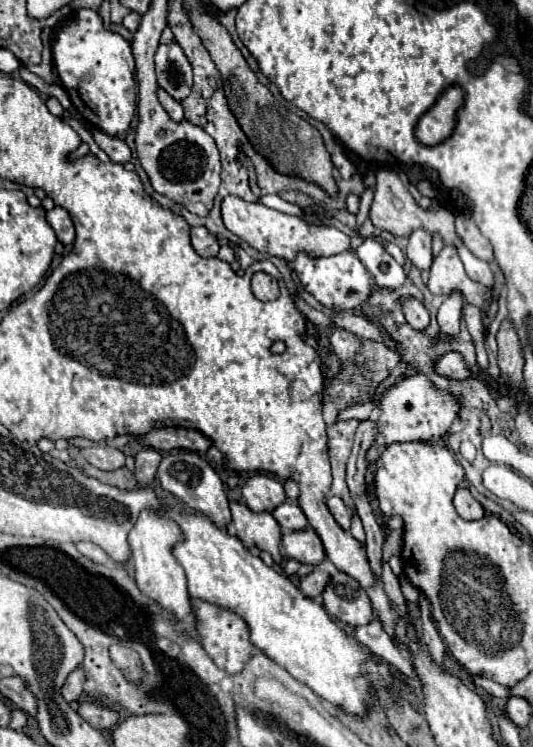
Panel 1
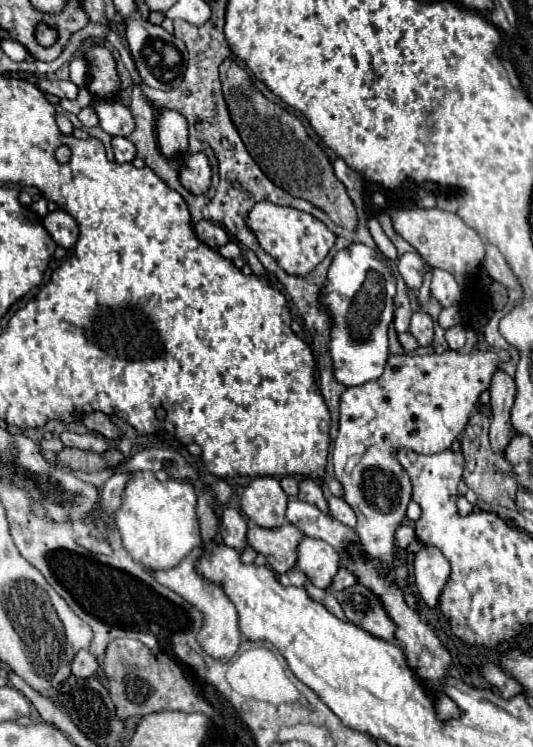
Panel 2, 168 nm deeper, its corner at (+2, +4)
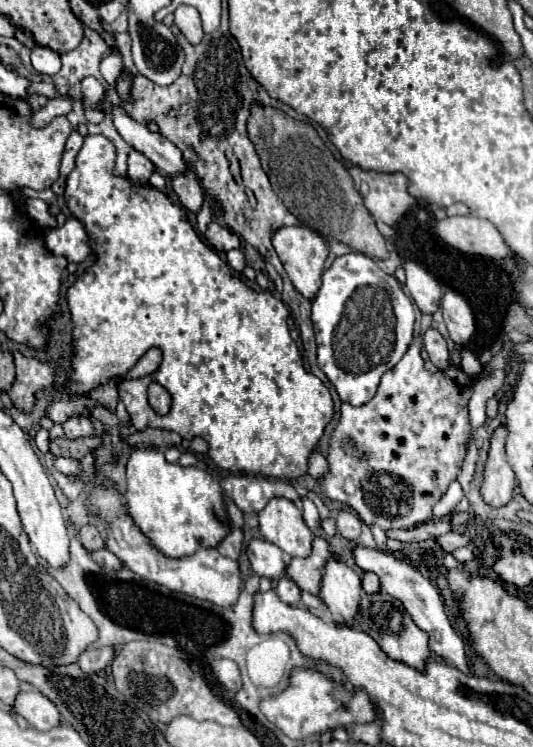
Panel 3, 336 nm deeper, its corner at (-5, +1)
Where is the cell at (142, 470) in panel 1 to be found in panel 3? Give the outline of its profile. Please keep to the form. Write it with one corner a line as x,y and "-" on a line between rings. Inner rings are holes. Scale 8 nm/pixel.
82,526
80,532
78,532
78,536
80,536
82,546
84,546
88,552
96,552
96,550
104,548
104,540
100,538
100,534
98,534
98,530
96,530
94,526

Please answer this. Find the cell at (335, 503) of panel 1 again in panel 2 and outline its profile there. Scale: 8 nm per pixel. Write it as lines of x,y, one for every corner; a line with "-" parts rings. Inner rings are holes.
329,495
327,503
329,503
331,515
333,515
339,523
343,523
343,525
347,525
347,527
351,527
351,529
355,527
355,515
353,515
353,509
351,509
343,499

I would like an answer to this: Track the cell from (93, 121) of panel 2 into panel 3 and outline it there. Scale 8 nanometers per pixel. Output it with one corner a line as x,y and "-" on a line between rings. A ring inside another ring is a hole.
88,76
84,78
81,84
81,96
82,96
82,108
84,108
84,114
86,114
86,120
92,122
92,124
100,124
104,120
104,110
100,110
99,102
105,97
104,86

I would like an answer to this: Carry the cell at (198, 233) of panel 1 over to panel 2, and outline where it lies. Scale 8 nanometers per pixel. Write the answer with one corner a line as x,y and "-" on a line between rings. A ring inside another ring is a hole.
199,221
195,225
195,235
197,235
199,241
209,245
211,249
219,249
229,241
225,229
221,225
217,225
217,223
211,223
211,221

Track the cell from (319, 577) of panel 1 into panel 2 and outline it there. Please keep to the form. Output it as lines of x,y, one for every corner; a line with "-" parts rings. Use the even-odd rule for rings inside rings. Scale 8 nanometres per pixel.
339,567
339,571
337,571
337,575
333,577
333,583
331,583
331,591
335,593
335,591
341,591
341,589
345,589
345,587
351,587
353,583
357,583
357,577
351,573
351,571
347,571
345,567

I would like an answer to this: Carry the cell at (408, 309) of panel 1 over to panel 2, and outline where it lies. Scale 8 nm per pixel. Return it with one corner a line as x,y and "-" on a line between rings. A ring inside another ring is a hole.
415,311
411,317
411,335
419,341
421,347
427,347
433,339
433,319
425,311

